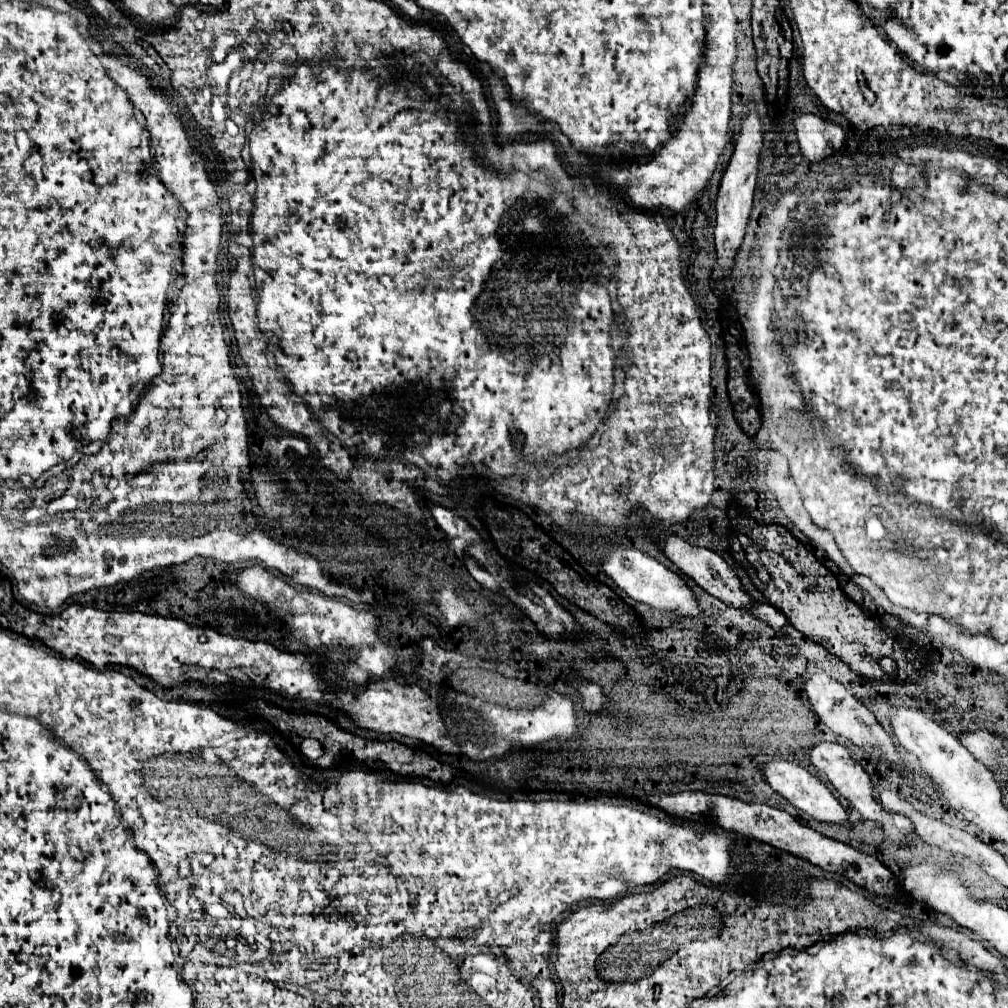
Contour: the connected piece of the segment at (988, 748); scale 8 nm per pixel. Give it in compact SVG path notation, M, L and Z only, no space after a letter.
M986 730L970 732L970 734L960 734L958 738L974 754L974 758L980 760L986 766L994 766L994 762L1000 758L998 750L1002 748L1002 744L1000 744L998 738L994 738Z

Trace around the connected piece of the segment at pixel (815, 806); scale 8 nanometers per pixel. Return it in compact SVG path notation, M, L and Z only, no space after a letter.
M772 760L770 764L762 766L762 772L768 780L768 784L782 794L790 804L794 804L798 810L806 812L808 816L812 816L818 822L826 822L826 824L836 824L836 826L850 826L848 814L846 810L840 806L840 802L832 796L832 792L818 780L814 778L808 770L804 770L798 764L790 764L790 762L782 762L782 760Z

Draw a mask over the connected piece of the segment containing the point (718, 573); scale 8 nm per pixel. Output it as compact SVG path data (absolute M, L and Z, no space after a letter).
M668 536L668 538L666 538L664 554L666 554L688 578L692 578L698 586L702 586L708 594L712 594L714 598L718 598L718 600L724 602L726 606L746 608L754 618L764 620L778 636L784 636L784 634L786 634L786 630L784 630L784 626L786 626L786 616L784 616L780 610L776 610L774 606L770 606L770 604L756 602L756 600L744 590L740 578L736 576L736 572L726 564L726 560L724 560L720 554L716 554L716 552L712 552L712 550L708 550L708 548L692 546L692 544L684 542L684 540L678 538L678 536Z

